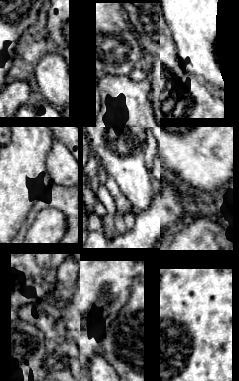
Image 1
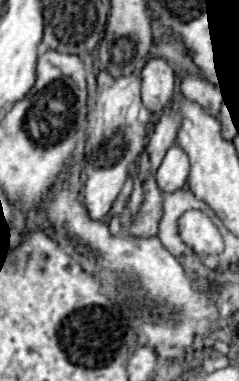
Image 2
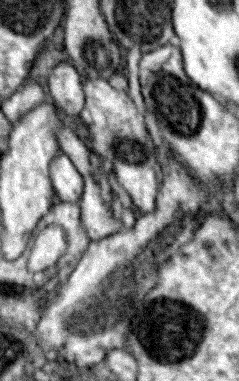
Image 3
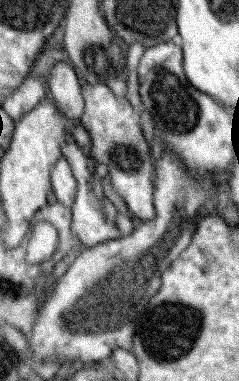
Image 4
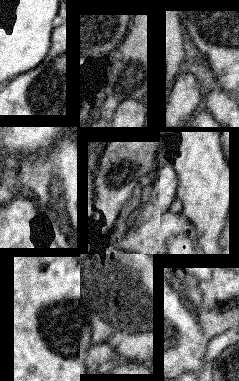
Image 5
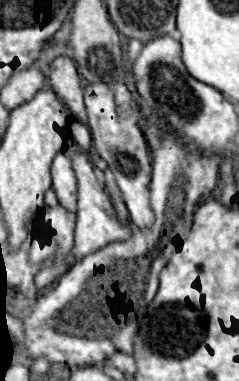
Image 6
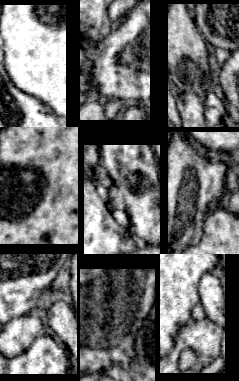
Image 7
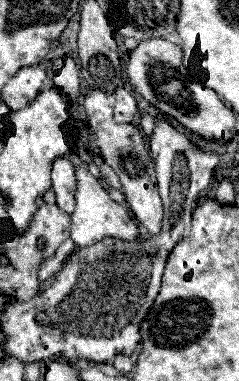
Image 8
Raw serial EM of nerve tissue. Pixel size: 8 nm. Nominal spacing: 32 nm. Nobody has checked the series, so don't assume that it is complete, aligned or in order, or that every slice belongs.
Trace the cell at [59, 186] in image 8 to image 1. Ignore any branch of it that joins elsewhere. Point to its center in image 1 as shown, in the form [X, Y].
[63, 167]

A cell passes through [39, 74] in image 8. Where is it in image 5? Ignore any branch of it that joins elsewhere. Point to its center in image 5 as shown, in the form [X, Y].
[222, 108]

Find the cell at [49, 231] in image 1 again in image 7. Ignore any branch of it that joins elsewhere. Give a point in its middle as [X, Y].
[188, 358]

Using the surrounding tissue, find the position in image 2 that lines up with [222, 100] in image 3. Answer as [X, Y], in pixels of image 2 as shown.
[2, 113]

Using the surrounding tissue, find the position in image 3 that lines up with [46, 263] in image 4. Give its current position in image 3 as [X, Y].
[50, 268]

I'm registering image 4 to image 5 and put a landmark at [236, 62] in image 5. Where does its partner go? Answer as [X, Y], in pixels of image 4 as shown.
[16, 44]

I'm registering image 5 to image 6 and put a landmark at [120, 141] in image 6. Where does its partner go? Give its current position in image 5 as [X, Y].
[127, 156]

